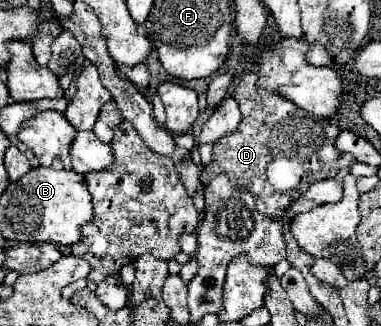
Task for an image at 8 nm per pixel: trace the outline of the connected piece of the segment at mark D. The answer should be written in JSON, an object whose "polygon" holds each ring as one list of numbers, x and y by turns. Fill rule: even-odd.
{"polygon":[[255,73,243,75,231,97,239,103,241,123,235,133,227,135,213,147,213,163,219,173,203,173,203,185,205,177,225,173,233,185,255,197,259,213,275,217,297,201,313,181,333,179,341,169,355,163,349,153,341,153,335,147,335,139,341,131,339,125,303,113,303,109,275,93,257,89]]}

